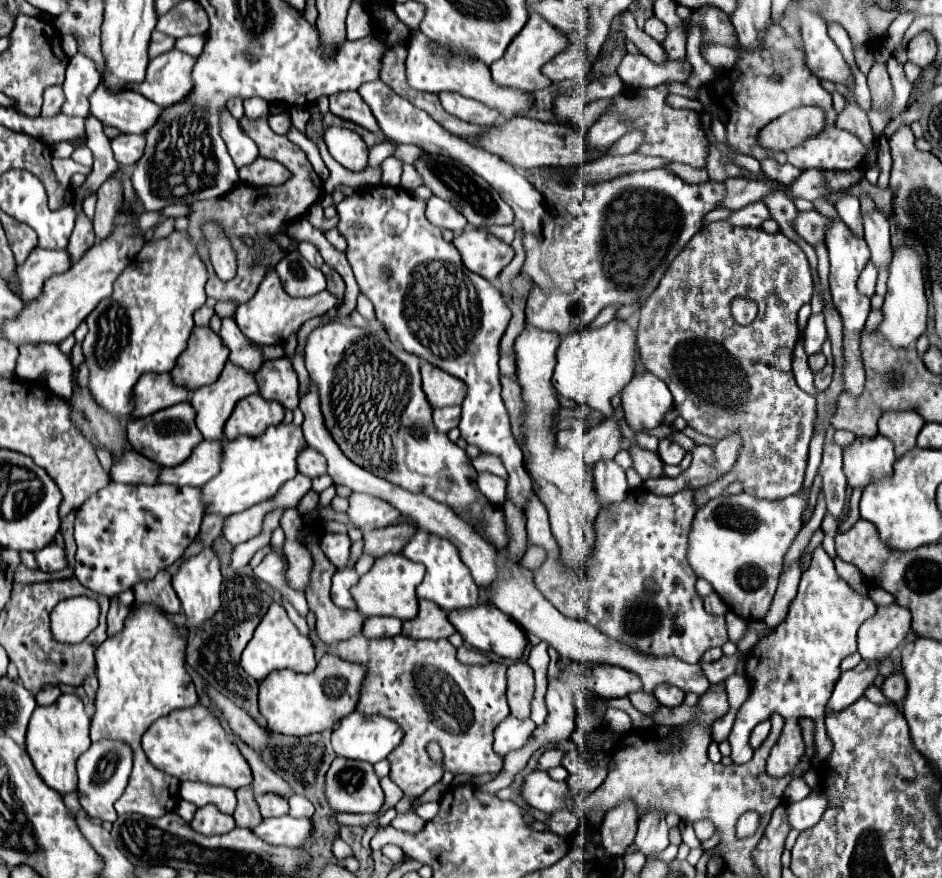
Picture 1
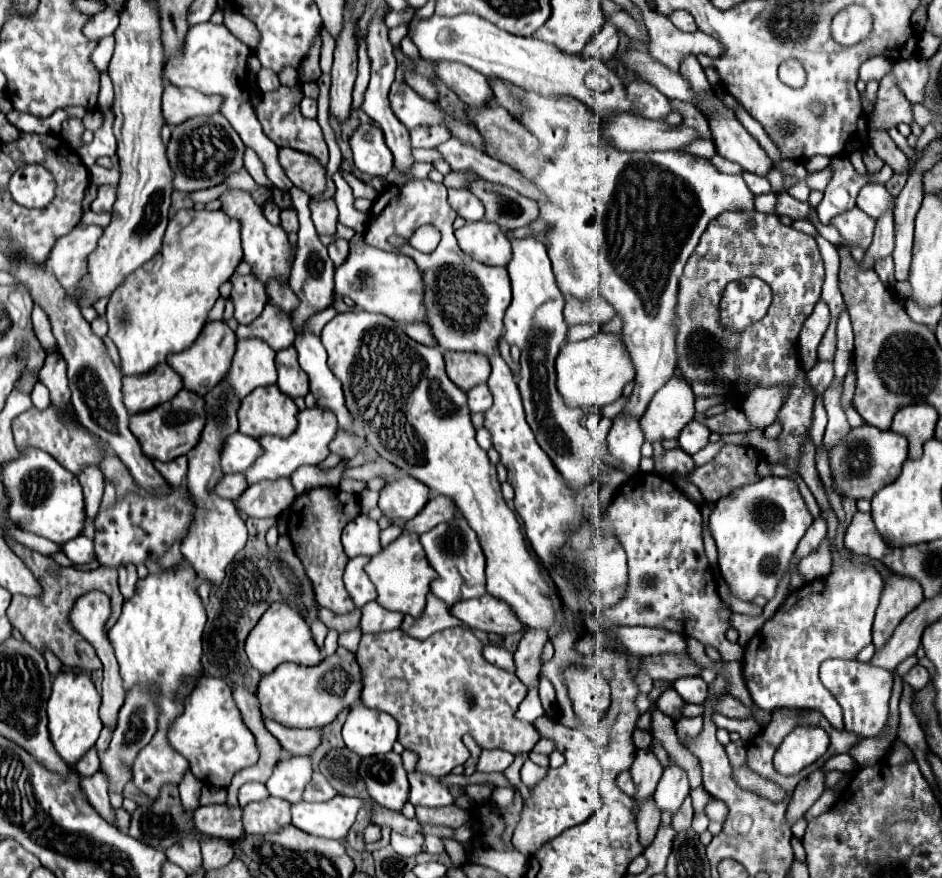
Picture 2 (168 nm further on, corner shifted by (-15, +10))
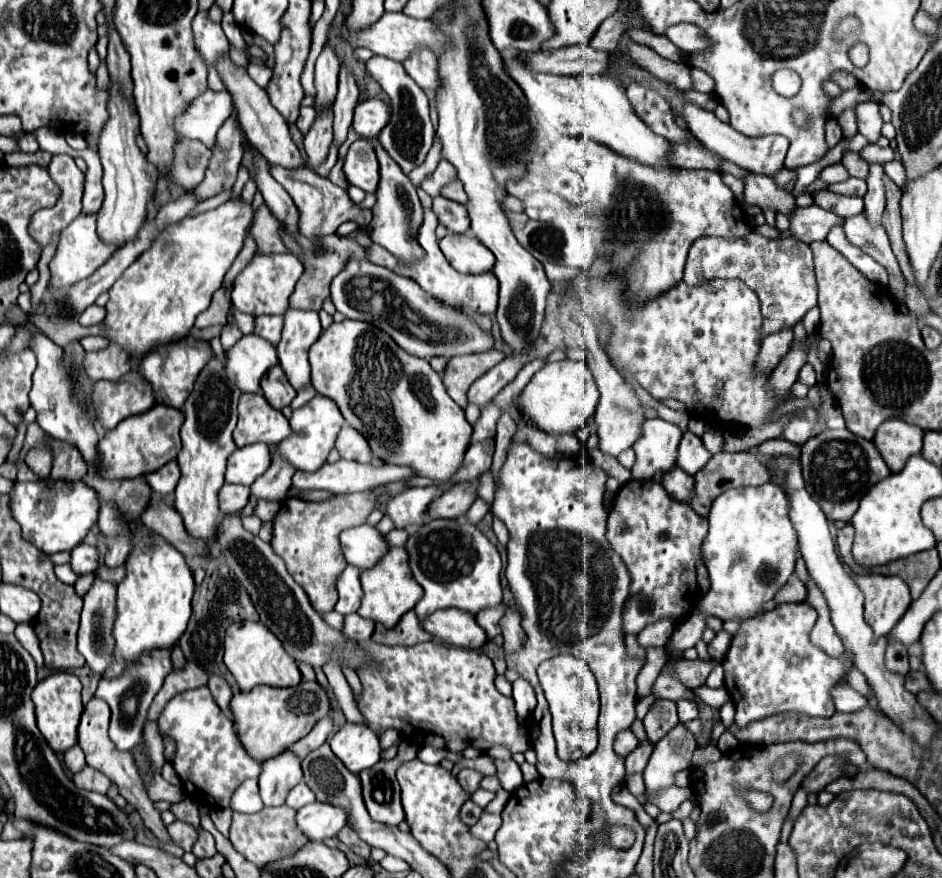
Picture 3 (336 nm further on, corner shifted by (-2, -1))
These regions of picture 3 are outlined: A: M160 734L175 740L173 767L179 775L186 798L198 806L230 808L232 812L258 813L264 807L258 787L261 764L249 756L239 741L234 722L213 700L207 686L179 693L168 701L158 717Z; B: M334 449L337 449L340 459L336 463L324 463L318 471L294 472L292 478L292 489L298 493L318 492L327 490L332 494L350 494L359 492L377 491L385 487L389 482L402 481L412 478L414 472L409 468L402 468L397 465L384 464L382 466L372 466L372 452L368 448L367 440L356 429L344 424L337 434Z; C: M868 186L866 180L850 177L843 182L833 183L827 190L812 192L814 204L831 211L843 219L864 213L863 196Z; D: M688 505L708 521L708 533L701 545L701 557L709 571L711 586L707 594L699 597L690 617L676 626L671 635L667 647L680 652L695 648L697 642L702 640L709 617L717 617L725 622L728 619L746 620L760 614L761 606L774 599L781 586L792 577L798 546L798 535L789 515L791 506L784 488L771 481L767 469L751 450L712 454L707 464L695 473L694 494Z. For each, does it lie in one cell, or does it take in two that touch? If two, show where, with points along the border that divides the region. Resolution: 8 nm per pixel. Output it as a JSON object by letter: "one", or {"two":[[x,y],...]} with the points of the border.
{"A":{"two":[[257,778],[246,778],[238,785],[230,796],[230,807]]},"B":{"two":[[340,459],[355,460],[370,463]]},"C":{"two":[[827,191],[844,194],[861,197]]},"D":{"two":[[770,480],[753,487],[729,488],[710,505],[707,517]]}}

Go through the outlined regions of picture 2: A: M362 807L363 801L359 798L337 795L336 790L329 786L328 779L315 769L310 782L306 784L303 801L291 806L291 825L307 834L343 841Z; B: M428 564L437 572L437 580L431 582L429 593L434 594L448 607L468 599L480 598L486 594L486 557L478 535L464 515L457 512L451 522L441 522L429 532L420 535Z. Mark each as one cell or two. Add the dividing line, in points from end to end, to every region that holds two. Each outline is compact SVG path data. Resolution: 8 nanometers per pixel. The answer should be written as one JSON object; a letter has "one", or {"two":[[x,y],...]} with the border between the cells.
{"A":{"two":[[336,795],[324,801],[303,801]]},"B":"one"}

